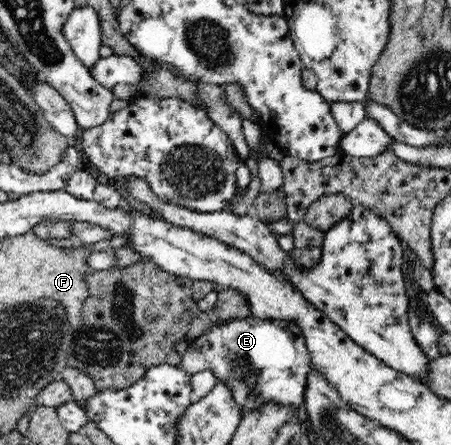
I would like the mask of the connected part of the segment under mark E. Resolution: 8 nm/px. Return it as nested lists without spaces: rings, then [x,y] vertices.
[[[247,315],[242,319],[217,321],[201,336],[188,341],[187,348],[181,350],[180,366],[184,372],[193,375],[202,370],[211,370],[218,381],[223,381],[231,391],[235,404],[240,406],[242,414],[261,408],[263,404],[282,404],[298,406],[303,403],[307,376],[312,367],[309,349],[305,345],[305,335],[297,323],[273,319],[261,319]]]

